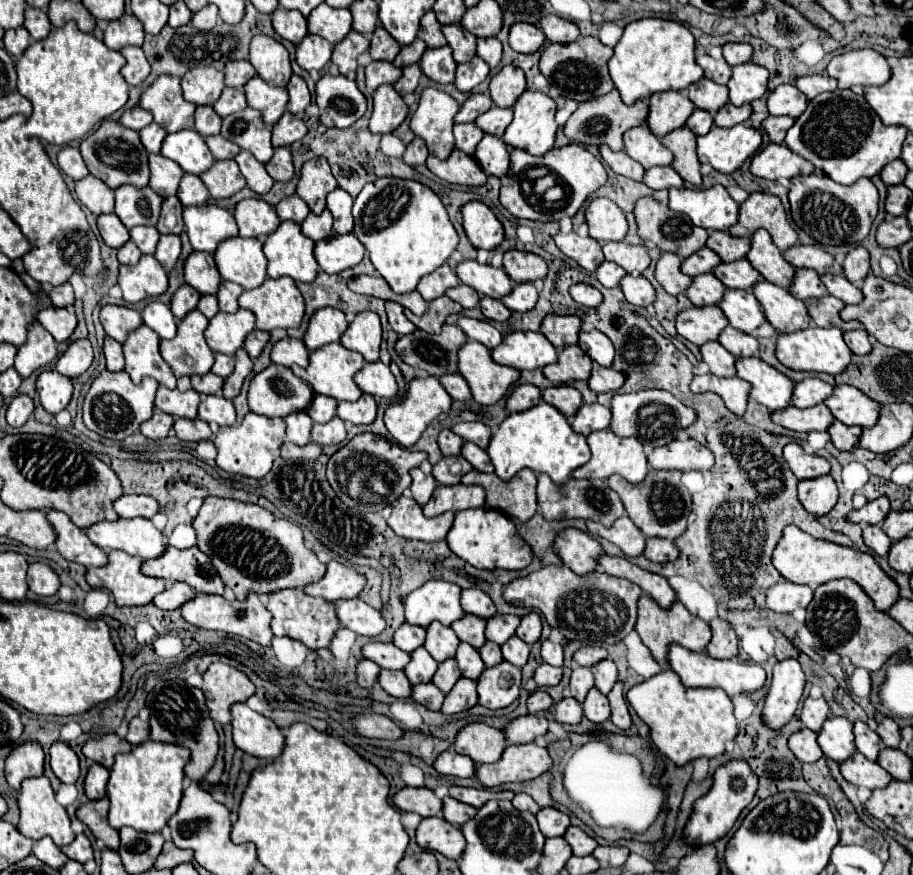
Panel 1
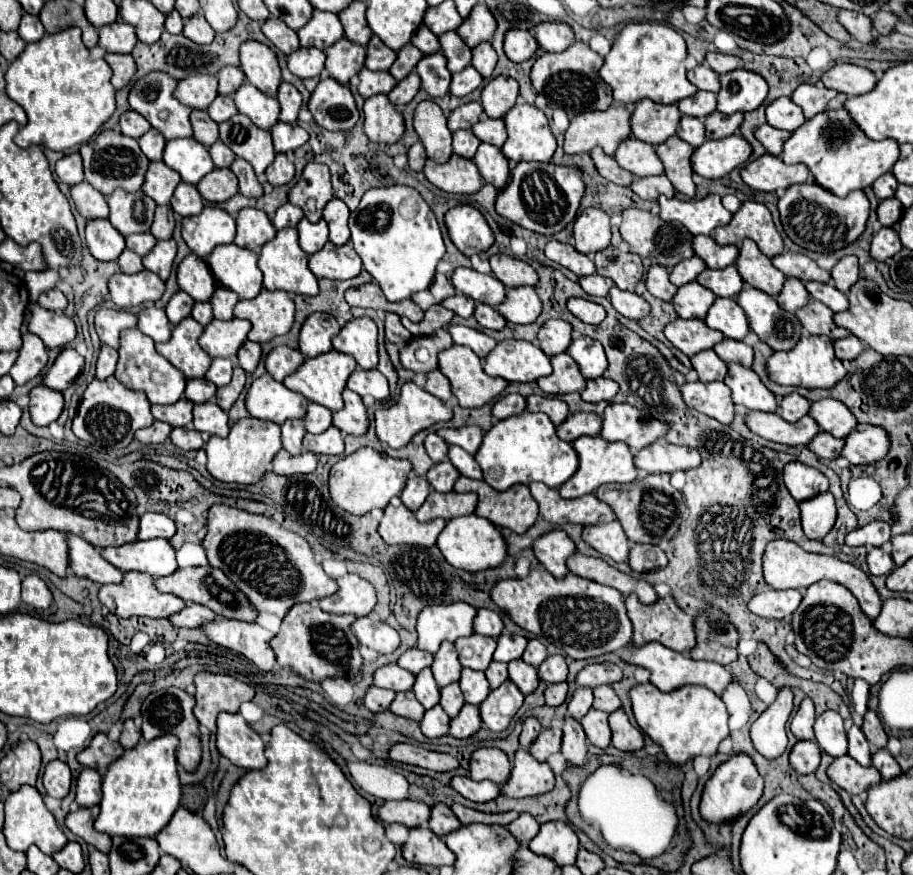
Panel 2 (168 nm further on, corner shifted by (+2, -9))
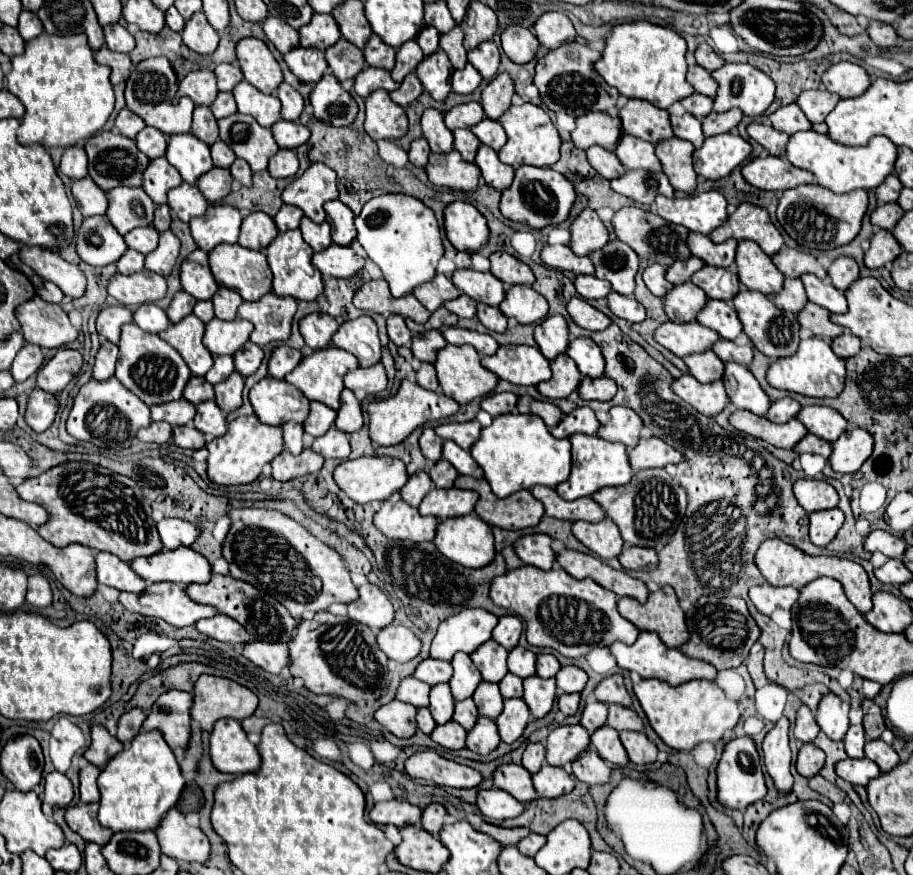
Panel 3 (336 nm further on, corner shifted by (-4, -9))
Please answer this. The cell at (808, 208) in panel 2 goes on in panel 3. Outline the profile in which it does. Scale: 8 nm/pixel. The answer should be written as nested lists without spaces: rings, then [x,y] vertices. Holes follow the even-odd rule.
[[[799,185],[783,191],[777,205],[777,221],[801,247],[807,249],[835,249],[851,243],[861,231],[861,219],[867,211],[867,191],[857,189],[837,195],[821,185]]]

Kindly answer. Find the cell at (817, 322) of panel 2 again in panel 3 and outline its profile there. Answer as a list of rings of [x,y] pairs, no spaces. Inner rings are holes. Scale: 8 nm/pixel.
[[[807,303],[801,309],[801,313],[797,315],[797,321],[801,327],[809,329],[813,335],[823,337],[827,341],[831,341],[843,333],[843,327],[829,321],[829,311],[825,311],[823,307],[819,307],[815,303]]]

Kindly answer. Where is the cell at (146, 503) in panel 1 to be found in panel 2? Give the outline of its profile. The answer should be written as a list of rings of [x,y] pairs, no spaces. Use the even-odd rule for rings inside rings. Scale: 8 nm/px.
[[[143,513],[139,519],[139,539],[153,539],[153,537],[165,537],[171,539],[175,535],[175,523],[163,515],[163,513]]]

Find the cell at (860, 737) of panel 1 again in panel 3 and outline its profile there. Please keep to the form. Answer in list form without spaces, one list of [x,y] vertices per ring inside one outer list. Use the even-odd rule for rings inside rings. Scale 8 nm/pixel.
[[[851,725],[845,739],[843,739],[843,743],[845,743],[847,757],[857,757],[857,759],[865,757],[865,753],[863,753],[863,745],[865,745],[863,725]]]

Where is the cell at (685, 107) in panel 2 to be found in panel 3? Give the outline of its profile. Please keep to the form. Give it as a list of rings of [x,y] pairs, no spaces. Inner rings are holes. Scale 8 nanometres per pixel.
[[[693,93],[685,99],[681,99],[681,105],[691,113],[695,115],[697,119],[703,119],[705,115],[711,113],[713,109],[713,99],[711,97],[705,97],[705,95],[699,95],[699,93]]]

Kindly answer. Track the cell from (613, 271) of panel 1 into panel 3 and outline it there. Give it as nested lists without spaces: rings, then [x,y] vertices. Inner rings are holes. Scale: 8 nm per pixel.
[[[577,275],[573,281],[577,293],[583,299],[599,299],[599,297],[607,297],[607,293],[611,291],[611,285],[607,281],[601,281],[593,275]]]

